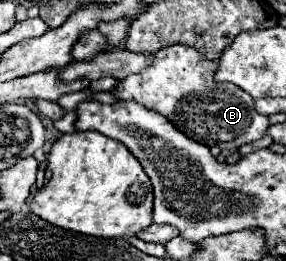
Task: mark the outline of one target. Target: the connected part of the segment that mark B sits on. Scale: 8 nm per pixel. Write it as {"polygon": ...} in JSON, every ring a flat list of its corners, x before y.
{"polygon":[[169,46,151,54,149,66,137,74,119,80,111,94,117,100,133,100,161,116,169,118,177,130,205,146,221,146,223,150,237,150,241,144,265,136,269,120,257,114,253,98,229,82,215,82,213,74,217,62,201,58,191,46]]}

